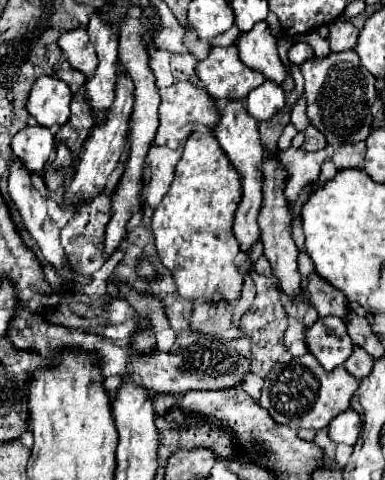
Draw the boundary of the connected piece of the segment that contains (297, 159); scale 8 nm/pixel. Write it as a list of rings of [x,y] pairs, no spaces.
[[[327,145],[325,149],[319,149],[315,153],[305,153],[301,149],[289,147],[285,151],[279,151],[279,165],[287,171],[283,193],[289,203],[293,203],[299,197],[299,191],[307,185],[307,181],[315,181],[320,174],[322,163],[332,157],[334,147]]]

